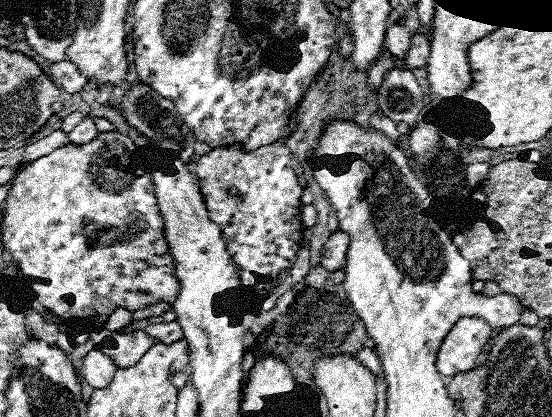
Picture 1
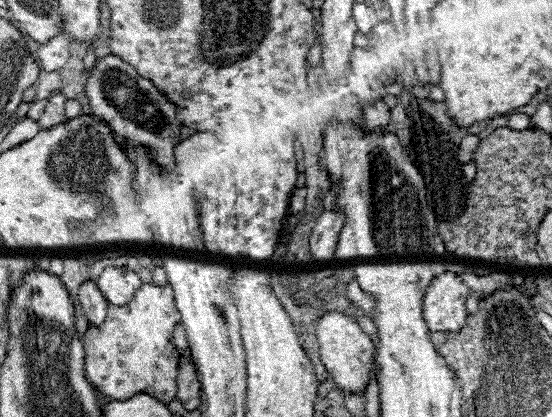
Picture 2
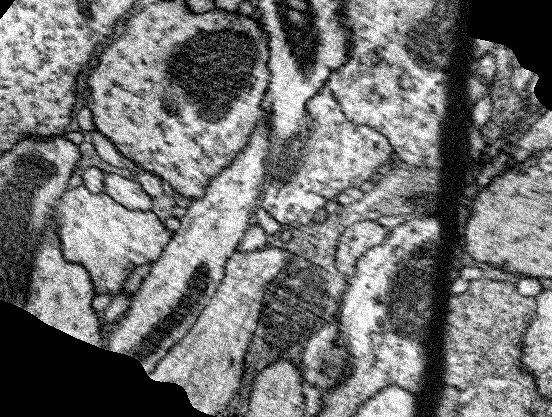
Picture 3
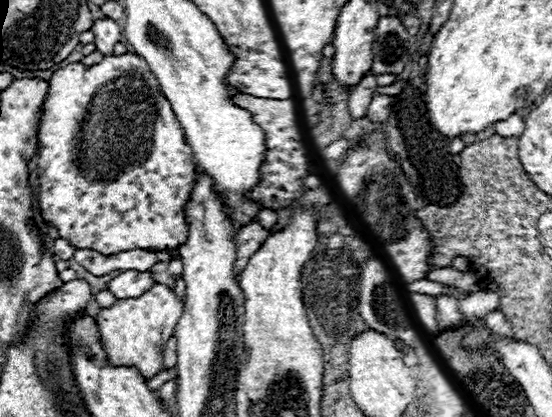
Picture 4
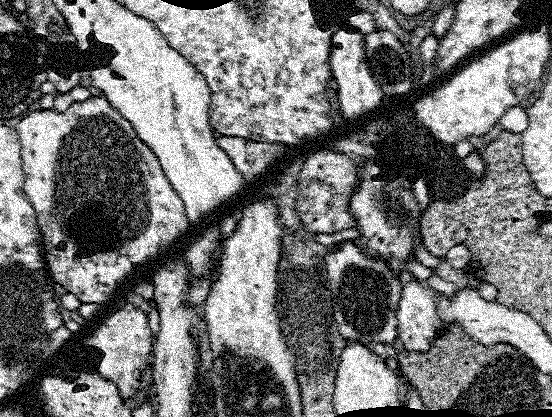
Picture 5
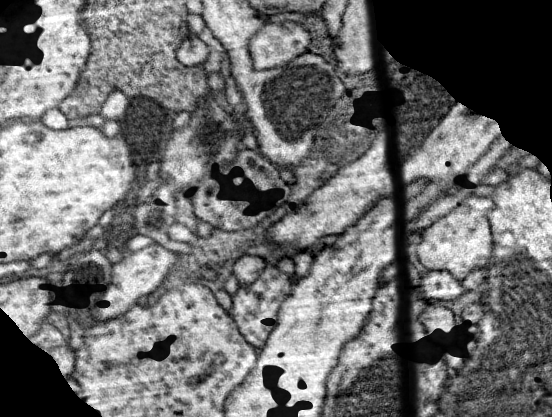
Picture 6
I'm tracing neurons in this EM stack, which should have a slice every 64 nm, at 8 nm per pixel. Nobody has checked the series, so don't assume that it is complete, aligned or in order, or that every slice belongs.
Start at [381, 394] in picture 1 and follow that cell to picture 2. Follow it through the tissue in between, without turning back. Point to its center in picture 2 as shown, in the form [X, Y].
[370, 398]

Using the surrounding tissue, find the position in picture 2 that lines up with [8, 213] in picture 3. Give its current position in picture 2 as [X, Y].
[52, 406]

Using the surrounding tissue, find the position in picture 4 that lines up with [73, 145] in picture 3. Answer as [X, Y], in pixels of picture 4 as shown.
[68, 283]

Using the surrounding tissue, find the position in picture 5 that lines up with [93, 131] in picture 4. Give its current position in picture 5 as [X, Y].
[79, 189]

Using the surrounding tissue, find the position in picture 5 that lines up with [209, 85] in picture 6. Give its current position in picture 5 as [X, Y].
[425, 245]

